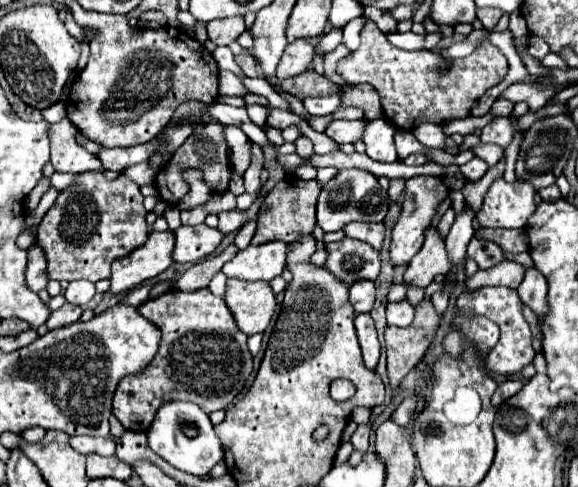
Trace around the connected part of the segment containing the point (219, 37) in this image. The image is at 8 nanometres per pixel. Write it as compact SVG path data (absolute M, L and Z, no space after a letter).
M222 18L206 24L208 40L216 46L228 46L236 42L236 38L246 30L244 18Z

